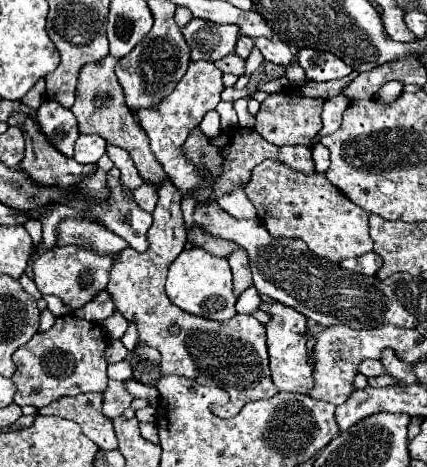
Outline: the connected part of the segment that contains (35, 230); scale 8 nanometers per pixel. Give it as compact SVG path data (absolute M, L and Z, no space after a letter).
M29 219L25 223L25 229L29 231L29 235L33 239L33 251L39 251L39 245L41 245L41 229L43 229L41 221L39 219Z

